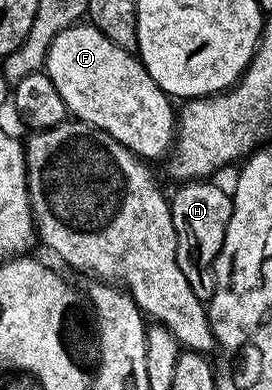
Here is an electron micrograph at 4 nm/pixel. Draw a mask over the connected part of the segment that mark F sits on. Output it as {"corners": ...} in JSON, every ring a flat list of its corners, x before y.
{"corners":[[77,24,58,32,48,49,44,70,73,119,114,136,137,158,163,159,171,151,178,117,174,106,172,110,173,99,154,84,133,51,118,48,97,26]]}

